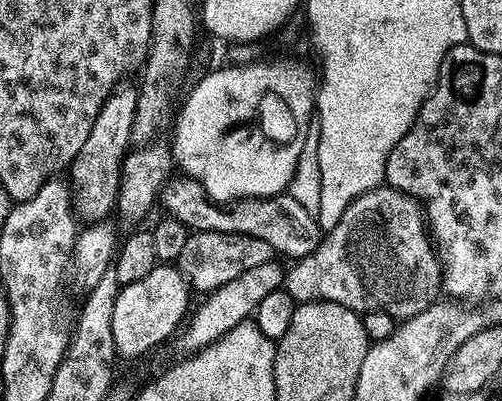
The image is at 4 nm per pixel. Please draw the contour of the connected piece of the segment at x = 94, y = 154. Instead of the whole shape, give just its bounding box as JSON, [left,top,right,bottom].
[69,83,138,219]

